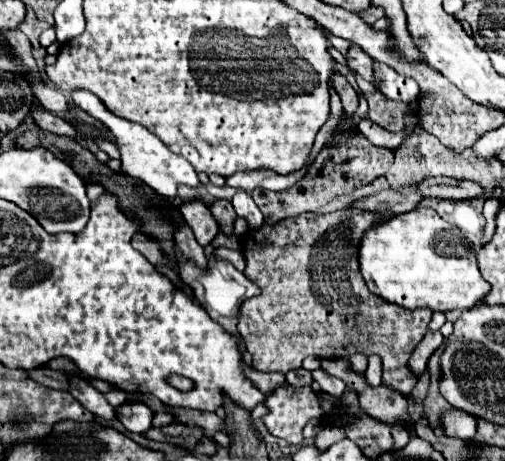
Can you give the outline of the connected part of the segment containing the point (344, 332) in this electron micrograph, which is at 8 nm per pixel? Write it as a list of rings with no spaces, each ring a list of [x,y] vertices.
[[[349,207],[349,209],[341,209],[341,211],[335,211],[335,213],[325,213],[325,215],[315,215],[315,213],[303,213],[303,215],[297,215],[297,217],[289,217],[285,221],[279,221],[275,225],[261,225],[259,229],[249,229],[247,233],[241,235],[241,253],[247,261],[247,269],[245,269],[245,275],[261,287],[261,295],[259,297],[253,297],[253,299],[247,299],[243,305],[241,305],[241,311],[239,311],[239,323],[237,323],[237,329],[247,345],[247,351],[251,353],[253,357],[253,367],[259,369],[259,371],[275,371],[275,373],[287,373],[291,369],[299,369],[301,367],[301,361],[309,355],[315,355],[315,357],[325,357],[325,359],[347,359],[351,353],[363,353],[363,355],[379,355],[383,359],[383,383],[401,391],[403,395],[409,395],[411,389],[415,387],[417,379],[411,375],[411,371],[407,369],[407,361],[413,353],[413,349],[419,345],[419,341],[423,339],[423,335],[427,333],[427,323],[431,321],[431,311],[429,309],[423,309],[421,311],[407,311],[399,305],[391,305],[379,297],[375,297],[369,289],[367,289],[367,283],[363,281],[363,275],[359,273],[359,241],[363,239],[363,233],[365,229],[373,229],[375,225],[381,225],[385,221],[385,217],[377,211],[367,211],[367,209],[355,209],[355,207]]]

